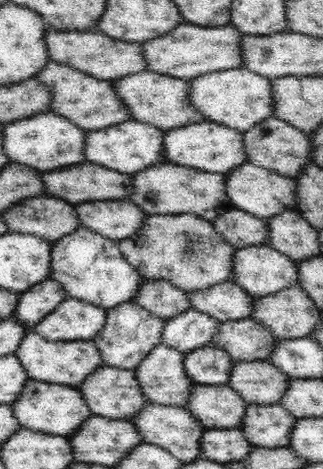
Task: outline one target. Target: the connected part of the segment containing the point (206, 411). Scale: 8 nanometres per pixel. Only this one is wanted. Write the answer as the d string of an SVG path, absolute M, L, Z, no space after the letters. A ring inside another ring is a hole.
M193 382L190 387L191 399L183 405L199 423L207 429L240 427L244 409L249 406L243 402L239 393L227 384L207 385Z

